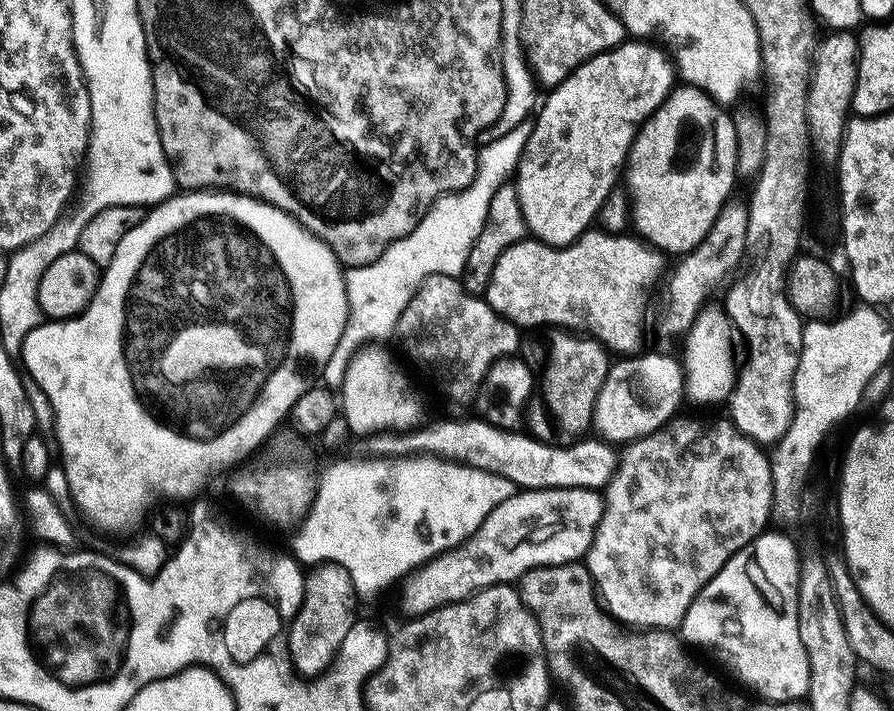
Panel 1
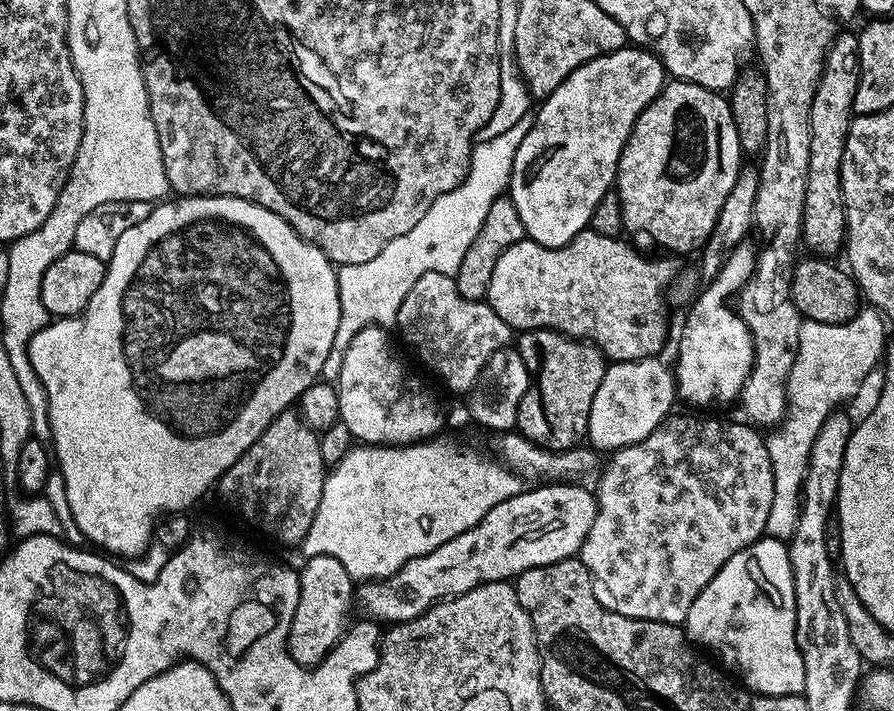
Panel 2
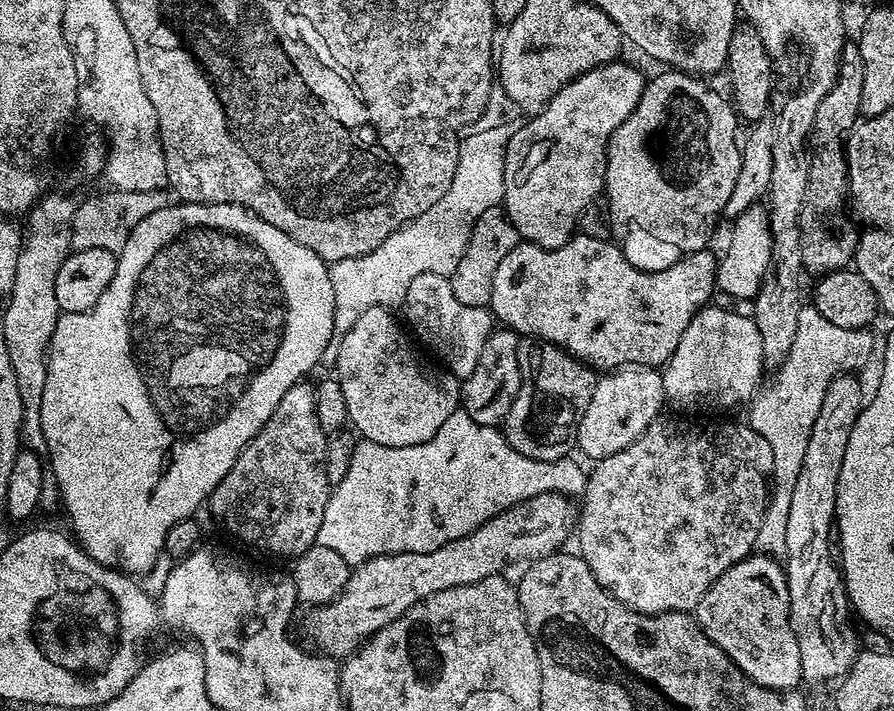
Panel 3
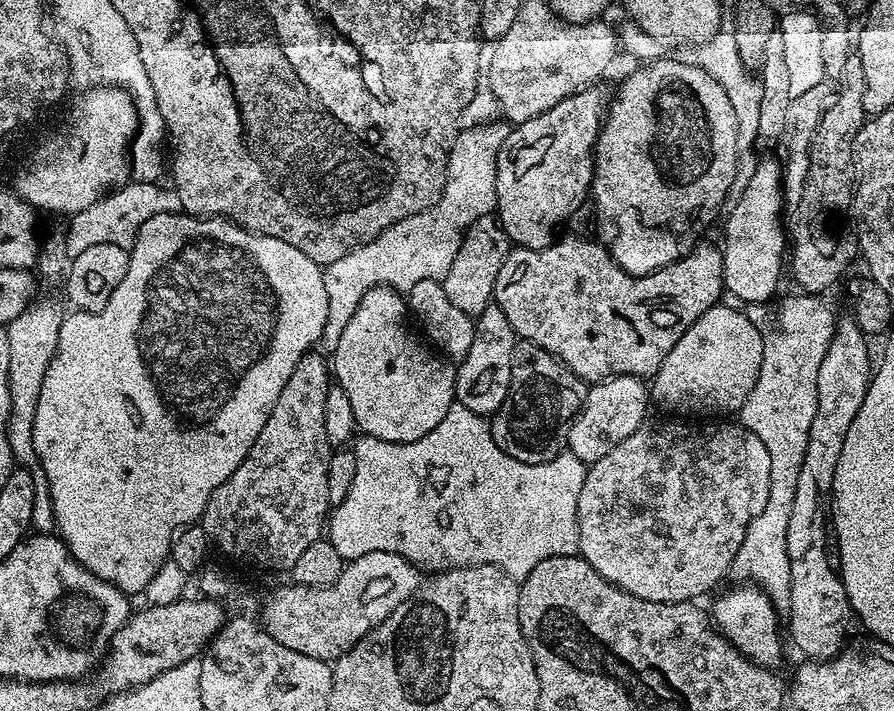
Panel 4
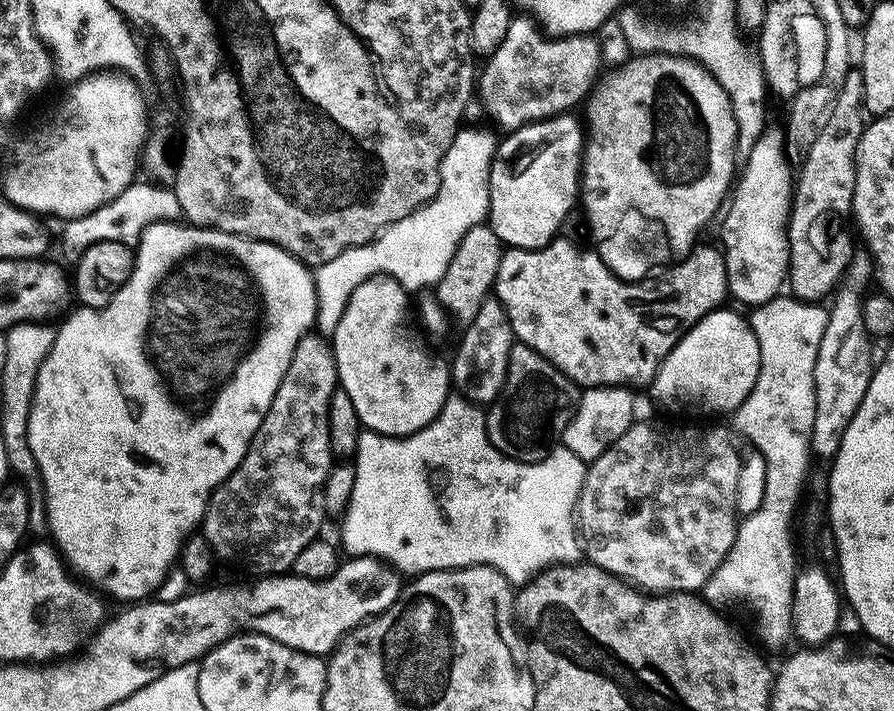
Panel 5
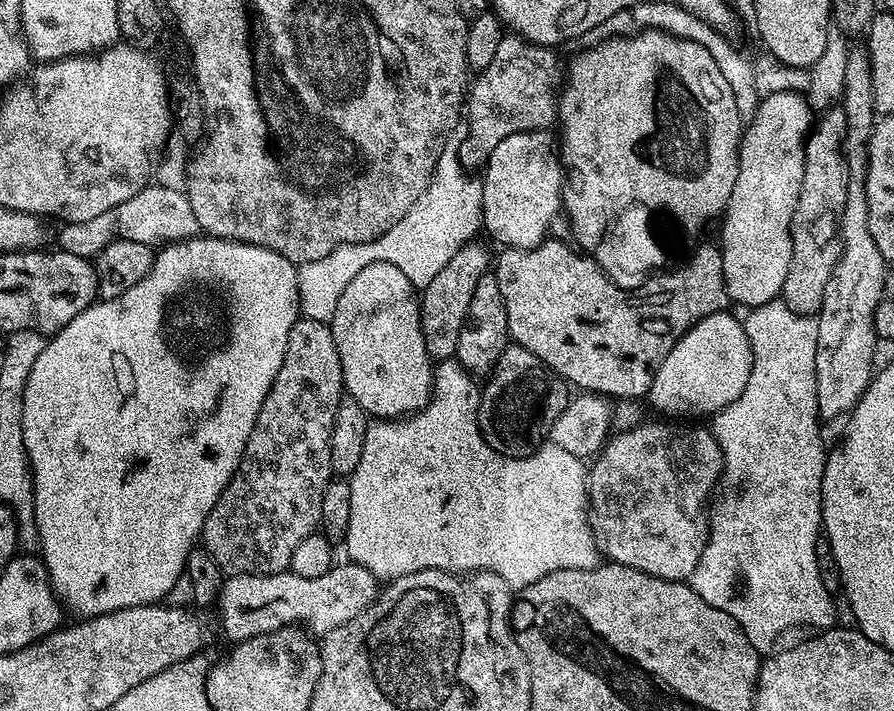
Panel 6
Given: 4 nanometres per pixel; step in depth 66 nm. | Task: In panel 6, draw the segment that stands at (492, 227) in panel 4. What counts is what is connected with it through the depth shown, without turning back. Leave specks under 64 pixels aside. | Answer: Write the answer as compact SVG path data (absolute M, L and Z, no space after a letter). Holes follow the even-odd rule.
M480 242L463 244L438 270L434 279L422 289L420 301L420 329L426 342L426 350L432 355L433 361L451 360L455 357L458 338L464 329L464 318L470 310L470 298L474 298L474 290L483 276L489 275L490 256Z

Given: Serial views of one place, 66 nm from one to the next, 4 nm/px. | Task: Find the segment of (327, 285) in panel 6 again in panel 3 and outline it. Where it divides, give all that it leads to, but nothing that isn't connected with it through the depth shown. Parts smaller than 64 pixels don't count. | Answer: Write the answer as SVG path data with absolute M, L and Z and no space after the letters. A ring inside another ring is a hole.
M504 118L493 124L496 124L493 128L484 128L481 132L469 131L461 139L460 161L454 170L454 182L450 182L450 190L446 190L446 194L438 198L438 202L430 206L426 214L389 234L373 252L358 258L342 258L329 267L330 282L334 286L333 337L345 336L354 326L354 322L358 322L358 318L366 314L366 310L391 305L392 296L402 298L410 282L414 282L418 274L437 272L448 276L454 270L454 266L458 266L458 258L462 258L462 250L466 250L466 242L470 238L472 227L476 225L476 220L482 214L486 214L486 210L497 207L504 198L504 155L510 138L520 129L521 121L516 118Z

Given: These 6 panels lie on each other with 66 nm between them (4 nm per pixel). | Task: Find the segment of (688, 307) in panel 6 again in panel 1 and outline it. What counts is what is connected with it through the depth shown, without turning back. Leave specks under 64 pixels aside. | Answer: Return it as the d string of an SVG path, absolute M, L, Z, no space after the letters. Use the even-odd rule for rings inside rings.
M603 230L583 232L575 242L562 248L541 244L535 238L525 238L498 258L498 266L494 266L494 274L488 283L486 299L499 316L521 329L567 328L599 340L613 353L632 354L639 349L636 347L644 336L644 303L648 300L648 287L656 280L656 256L657 249L635 235Z

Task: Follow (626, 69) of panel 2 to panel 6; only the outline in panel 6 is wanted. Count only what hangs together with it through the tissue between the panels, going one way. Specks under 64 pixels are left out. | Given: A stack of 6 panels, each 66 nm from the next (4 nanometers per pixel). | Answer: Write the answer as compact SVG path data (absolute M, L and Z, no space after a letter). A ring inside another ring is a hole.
M519 132L502 138L482 171L483 231L488 231L504 248L536 248L543 244L549 235L550 222L561 215L566 179L553 133Z

